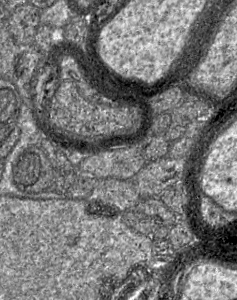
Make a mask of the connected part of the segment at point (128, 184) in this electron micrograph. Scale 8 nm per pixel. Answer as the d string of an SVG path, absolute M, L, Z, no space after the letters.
M118 178L98 179L91 194L84 198L89 202L101 200L109 206L111 213L126 213L134 209L141 197L133 180Z

